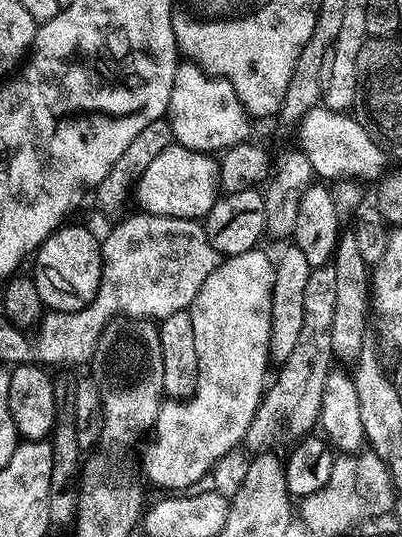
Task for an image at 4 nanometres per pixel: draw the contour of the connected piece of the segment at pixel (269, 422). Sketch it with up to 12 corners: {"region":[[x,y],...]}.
{"region":[[312,269],[301,334],[262,394],[245,448],[271,446],[282,420],[302,438],[320,423],[333,372],[336,275]]}

